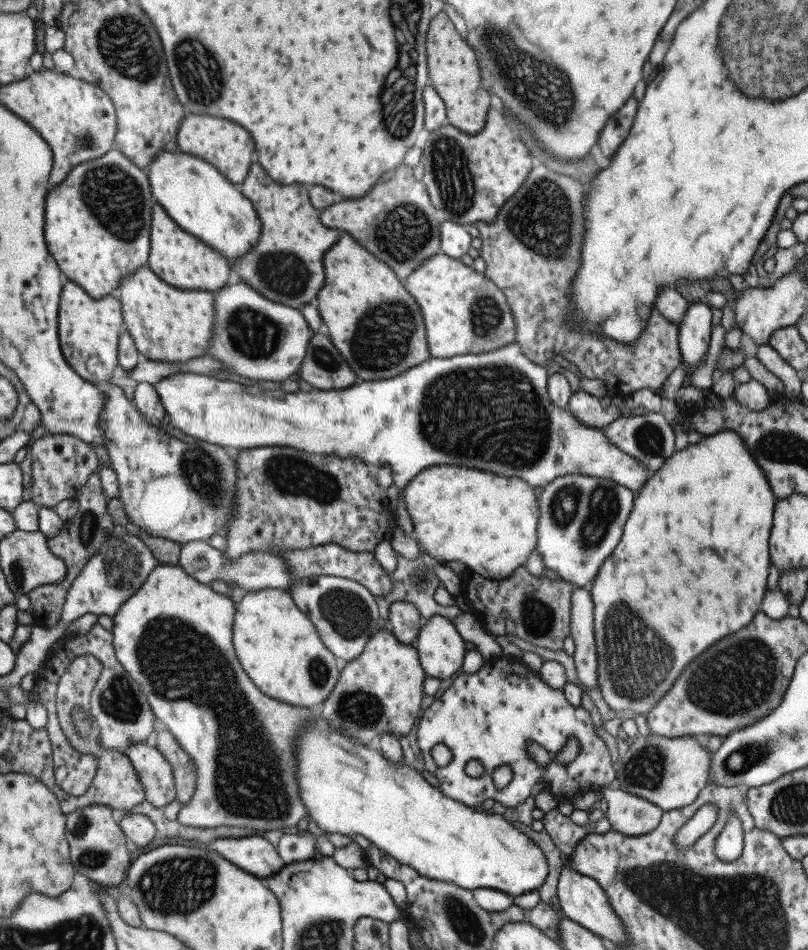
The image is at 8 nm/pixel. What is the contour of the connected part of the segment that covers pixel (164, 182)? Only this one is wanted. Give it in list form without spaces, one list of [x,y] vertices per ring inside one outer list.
[[[159,151],[148,166],[148,185],[154,202],[177,227],[215,249],[228,263],[247,254],[257,242],[261,226],[253,206],[214,166],[179,151]]]

